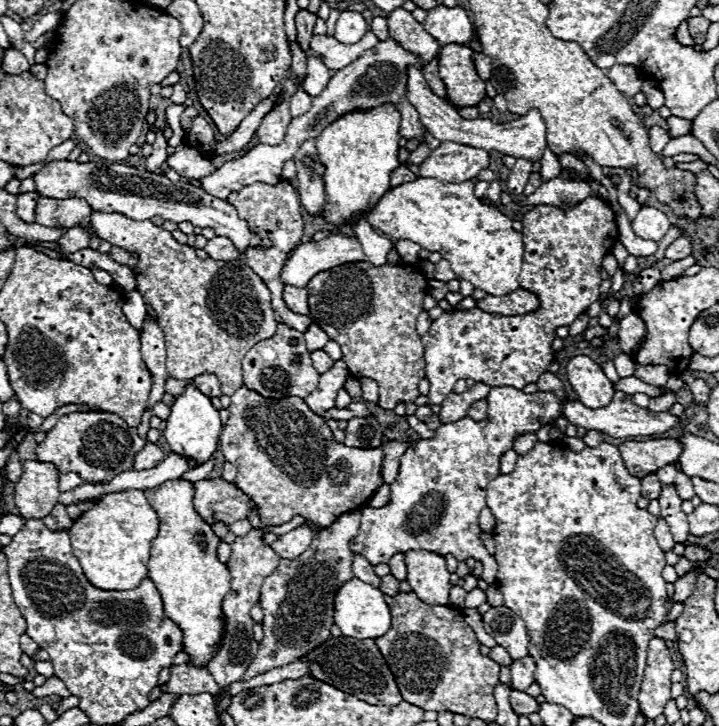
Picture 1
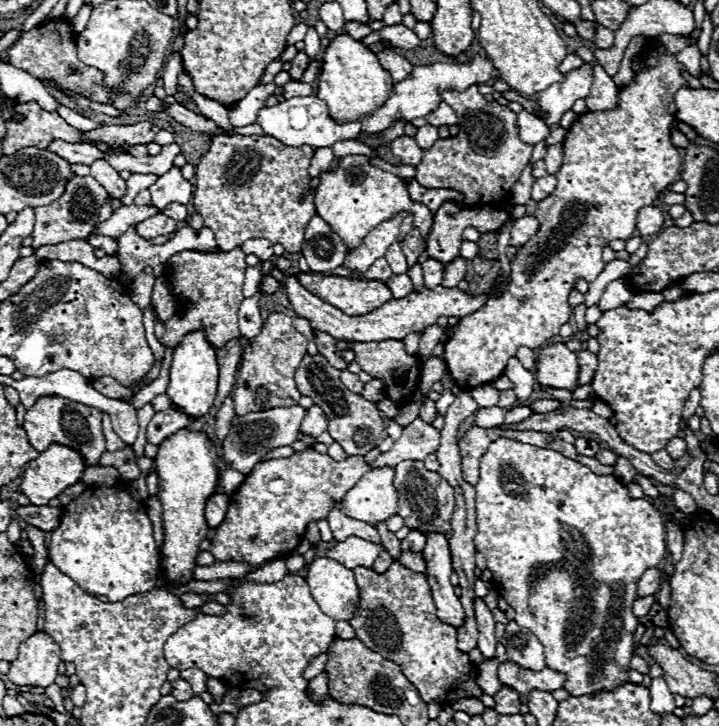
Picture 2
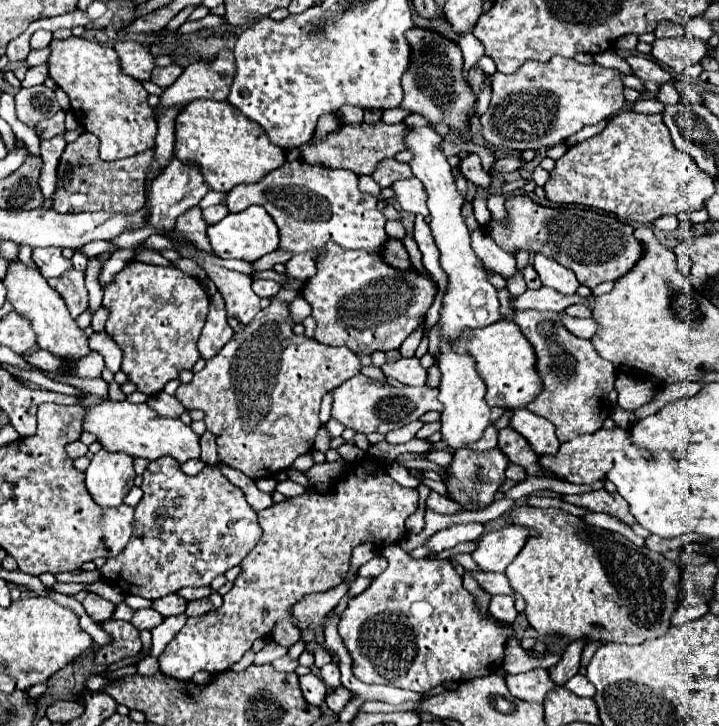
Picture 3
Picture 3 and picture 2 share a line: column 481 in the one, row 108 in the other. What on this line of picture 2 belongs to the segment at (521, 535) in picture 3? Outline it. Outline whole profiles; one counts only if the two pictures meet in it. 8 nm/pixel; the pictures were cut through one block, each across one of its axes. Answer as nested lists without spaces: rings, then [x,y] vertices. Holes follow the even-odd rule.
[[[582,64],[580,68],[568,72],[562,82],[552,84],[552,86],[548,86],[546,90],[542,90],[542,92],[538,94],[538,114],[542,114],[542,112],[548,112],[548,114],[550,114],[550,118],[546,120],[548,126],[550,126],[550,124],[558,124],[560,118],[562,118],[562,114],[564,114],[566,110],[570,110],[572,104],[574,104],[578,98],[586,98],[586,96],[590,94],[592,74],[594,74],[594,66],[592,66],[592,64]]]

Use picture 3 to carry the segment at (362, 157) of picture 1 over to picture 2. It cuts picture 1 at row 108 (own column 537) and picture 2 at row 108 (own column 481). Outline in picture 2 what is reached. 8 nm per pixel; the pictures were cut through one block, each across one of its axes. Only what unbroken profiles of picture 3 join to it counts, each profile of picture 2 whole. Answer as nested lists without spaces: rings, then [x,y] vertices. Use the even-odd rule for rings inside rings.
[[[340,34],[330,40],[328,48],[324,50],[322,68],[318,74],[316,96],[326,102],[334,120],[352,122],[362,114],[372,114],[382,102],[386,102],[392,88],[394,84],[390,74],[380,66],[376,54],[366,44],[354,40],[348,34]]]

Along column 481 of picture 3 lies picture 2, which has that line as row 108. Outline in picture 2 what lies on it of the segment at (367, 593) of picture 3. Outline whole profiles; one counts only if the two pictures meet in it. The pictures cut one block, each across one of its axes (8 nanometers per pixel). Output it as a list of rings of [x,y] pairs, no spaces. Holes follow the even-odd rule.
[[[660,34],[656,38],[666,46],[666,50],[660,54],[656,50],[656,44],[650,44],[646,46],[646,50],[642,50],[642,56],[656,56],[658,64],[652,68],[636,70],[634,80],[620,86],[616,108],[580,114],[578,120],[570,126],[562,142],[564,162],[562,168],[556,172],[558,186],[548,198],[544,198],[544,202],[538,202],[534,216],[540,220],[542,226],[532,240],[518,248],[510,264],[512,284],[508,286],[508,290],[502,294],[502,298],[488,298],[484,308],[480,308],[476,314],[464,316],[458,322],[458,328],[454,330],[450,340],[444,344],[444,360],[448,372],[456,380],[456,386],[462,386],[464,392],[500,378],[504,374],[508,358],[516,354],[518,346],[528,346],[534,350],[540,348],[548,338],[556,336],[560,326],[570,320],[568,294],[570,288],[574,288],[576,278],[584,278],[586,282],[596,280],[606,264],[602,260],[602,248],[606,246],[606,242],[618,238],[628,240],[636,230],[638,210],[642,206],[654,204],[658,194],[678,180],[682,158],[678,154],[678,148],[670,142],[670,128],[676,120],[674,94],[676,90],[680,90],[680,86],[688,86],[688,80],[682,76],[682,72],[686,72],[686,66],[676,60],[676,54],[682,52],[686,46],[694,46],[696,40],[676,34]]]

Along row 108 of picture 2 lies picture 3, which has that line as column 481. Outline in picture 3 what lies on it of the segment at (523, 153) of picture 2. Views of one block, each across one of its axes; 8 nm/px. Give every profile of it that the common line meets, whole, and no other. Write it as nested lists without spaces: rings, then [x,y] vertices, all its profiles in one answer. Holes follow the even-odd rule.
[[[460,448],[460,452],[452,454],[452,464],[446,468],[446,488],[448,498],[458,502],[464,510],[482,510],[494,502],[494,494],[504,484],[504,470],[508,466],[508,458],[498,450],[490,452],[472,452],[468,448]]]

